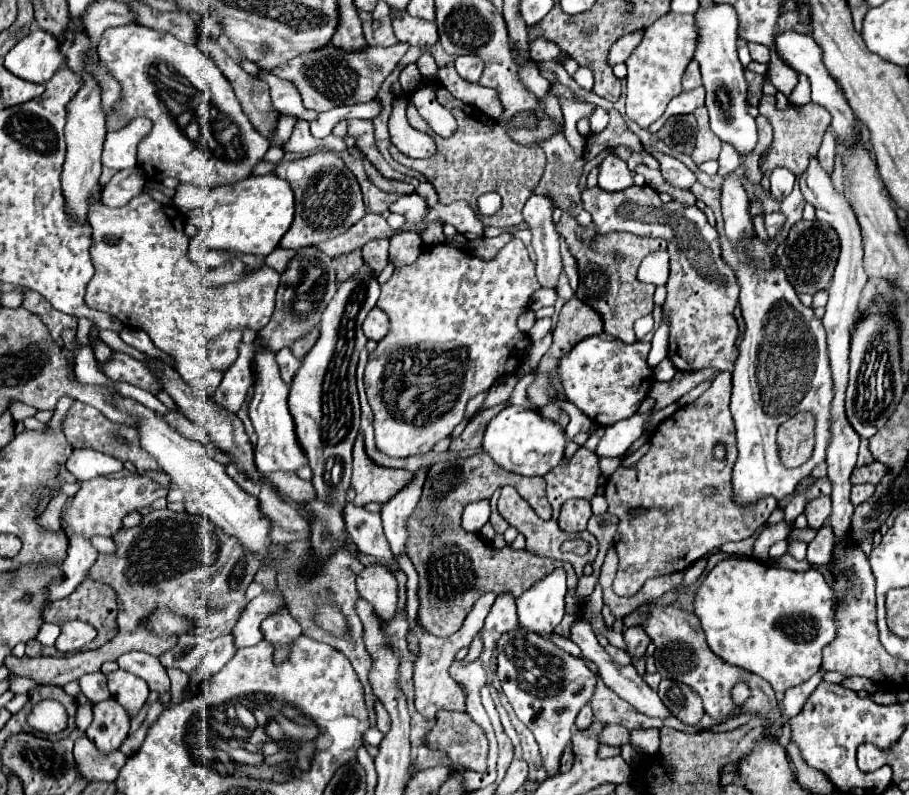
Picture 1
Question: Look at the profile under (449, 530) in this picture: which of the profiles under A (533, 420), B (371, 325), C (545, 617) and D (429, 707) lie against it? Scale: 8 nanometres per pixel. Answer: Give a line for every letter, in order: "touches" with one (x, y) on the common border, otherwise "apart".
A: touches (507, 469)
B: apart
C: touches (545, 577)
D: touches (463, 621)

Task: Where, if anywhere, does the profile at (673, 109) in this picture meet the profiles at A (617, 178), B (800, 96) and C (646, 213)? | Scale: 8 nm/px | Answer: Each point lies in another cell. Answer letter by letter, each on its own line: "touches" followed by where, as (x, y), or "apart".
A: apart
B: apart
C: apart

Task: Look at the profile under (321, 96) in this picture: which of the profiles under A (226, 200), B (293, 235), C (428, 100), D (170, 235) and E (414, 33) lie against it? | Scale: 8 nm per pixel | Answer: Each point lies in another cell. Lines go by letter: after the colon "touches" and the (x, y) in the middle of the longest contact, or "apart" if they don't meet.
A: apart
B: apart
C: apart
D: apart
E: touches (405, 41)

